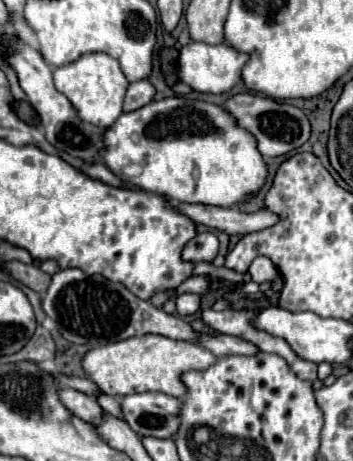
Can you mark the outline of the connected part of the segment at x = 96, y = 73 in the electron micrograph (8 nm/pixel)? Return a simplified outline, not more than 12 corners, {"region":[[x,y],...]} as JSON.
{"region":[[112,56],[56,68],[54,86],[84,122],[110,128],[128,80]]}

